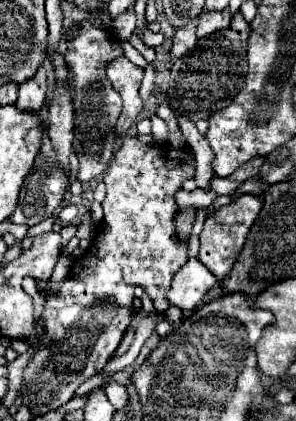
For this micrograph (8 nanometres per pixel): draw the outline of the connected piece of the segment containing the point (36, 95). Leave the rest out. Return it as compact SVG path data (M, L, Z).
M40 68L34 78L20 84L16 106L22 112L36 114L42 108L44 98L46 98L46 74L44 74L44 68Z

